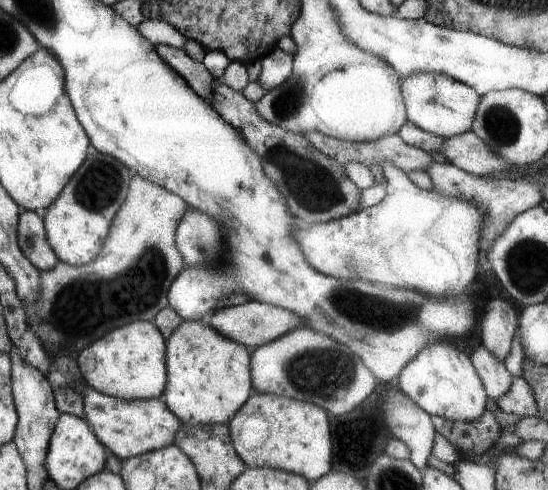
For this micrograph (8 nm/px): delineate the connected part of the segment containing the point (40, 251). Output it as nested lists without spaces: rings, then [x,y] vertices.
[[[23,209],[17,227],[17,242],[23,256],[40,272],[55,268],[59,262],[49,244],[43,219],[37,212]]]

